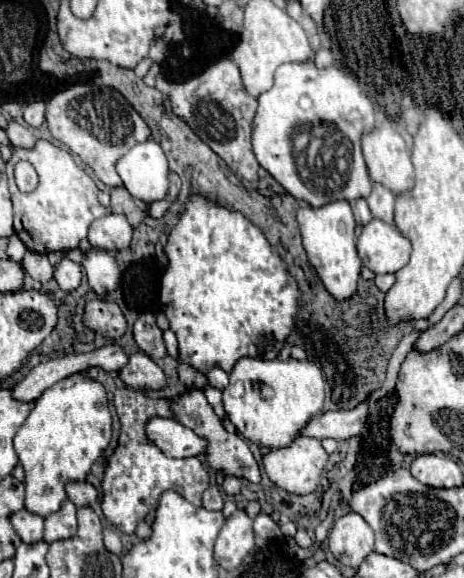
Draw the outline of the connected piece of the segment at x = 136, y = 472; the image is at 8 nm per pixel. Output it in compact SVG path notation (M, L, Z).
M118 387L114 393L114 405L122 429L118 447L108 459L102 477L102 513L106 515L106 519L120 531L134 533L136 525L146 517L150 509L156 507L160 493L166 489L178 491L190 503L200 503L202 493L210 487L210 471L206 469L206 465L198 457L188 457L188 459L166 457L156 447L156 443L150 441L146 435L146 423L152 417L168 417L168 419L176 417L172 411L172 399L164 397L152 399L136 389Z

